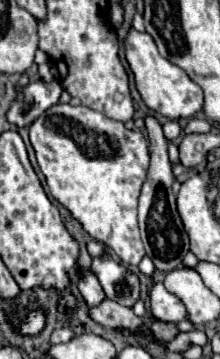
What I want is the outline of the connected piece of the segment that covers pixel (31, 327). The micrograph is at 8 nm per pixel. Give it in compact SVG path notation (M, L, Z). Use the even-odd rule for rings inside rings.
M30 312L26 316L26 320L24 320L24 324L20 324L20 332L34 336L34 334L38 334L44 328L44 324L46 324L44 312Z

